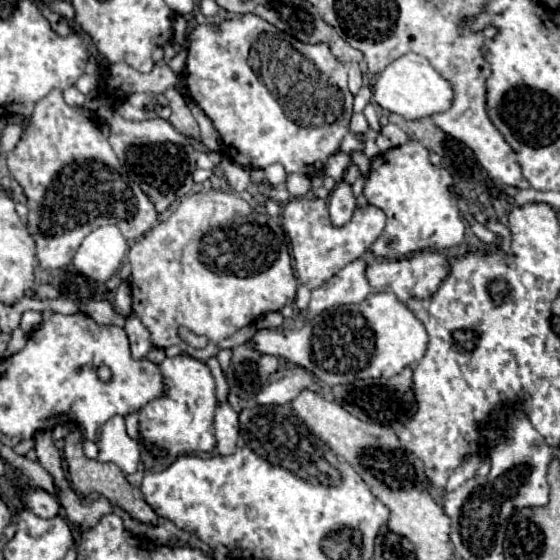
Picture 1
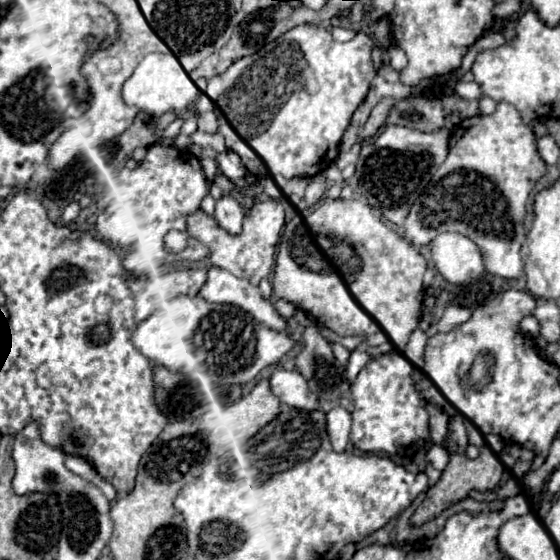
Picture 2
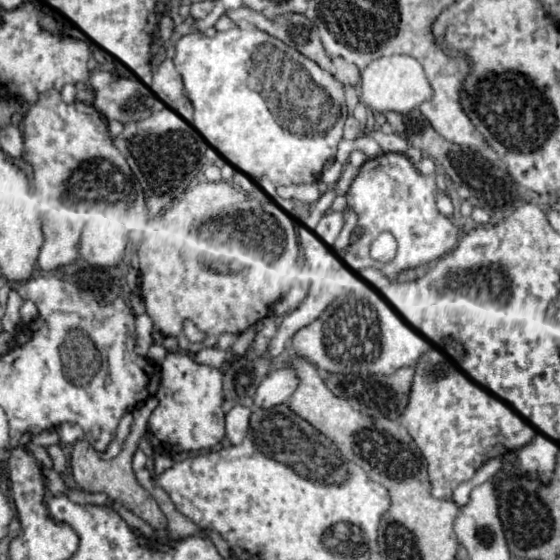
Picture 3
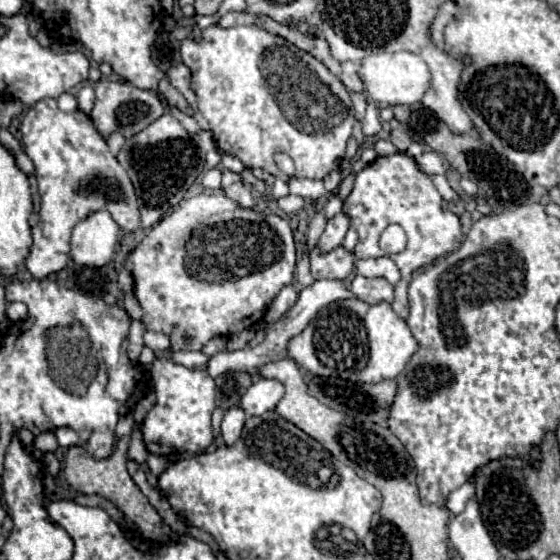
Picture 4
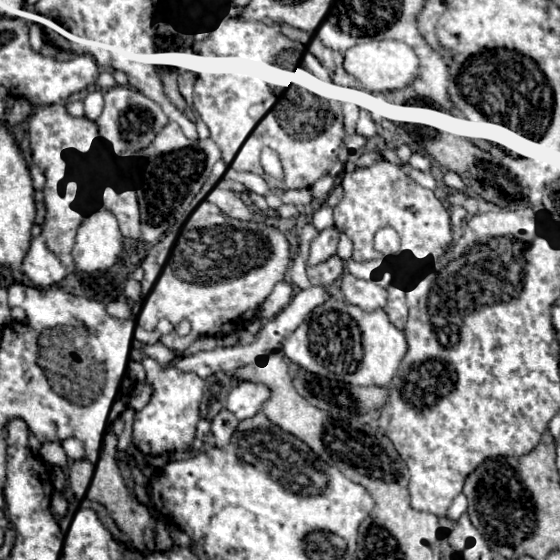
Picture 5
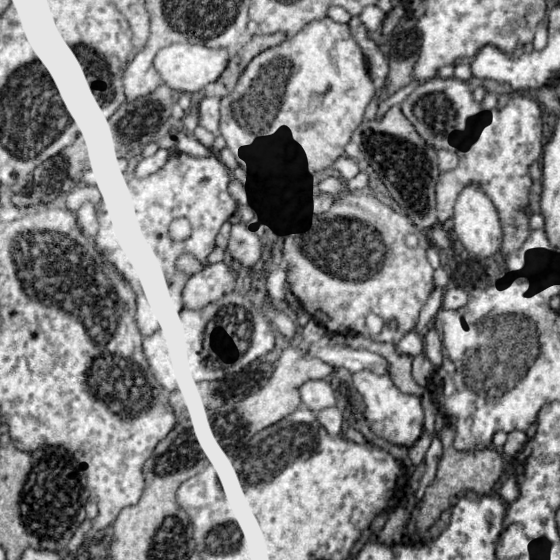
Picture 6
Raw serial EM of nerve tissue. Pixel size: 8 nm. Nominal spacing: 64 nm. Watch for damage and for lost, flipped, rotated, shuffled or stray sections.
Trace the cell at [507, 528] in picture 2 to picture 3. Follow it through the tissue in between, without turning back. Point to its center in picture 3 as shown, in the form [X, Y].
[43, 545]

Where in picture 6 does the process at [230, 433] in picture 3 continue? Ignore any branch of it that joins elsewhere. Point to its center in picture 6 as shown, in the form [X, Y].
[330, 418]

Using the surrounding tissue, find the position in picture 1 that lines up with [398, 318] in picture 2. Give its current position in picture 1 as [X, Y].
[154, 308]

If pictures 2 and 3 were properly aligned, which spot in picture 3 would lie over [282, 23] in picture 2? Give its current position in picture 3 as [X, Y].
[269, 20]

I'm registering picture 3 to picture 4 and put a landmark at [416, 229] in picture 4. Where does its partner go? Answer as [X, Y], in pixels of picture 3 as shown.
[407, 234]

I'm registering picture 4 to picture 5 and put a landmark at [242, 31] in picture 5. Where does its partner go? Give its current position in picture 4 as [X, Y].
[234, 35]

